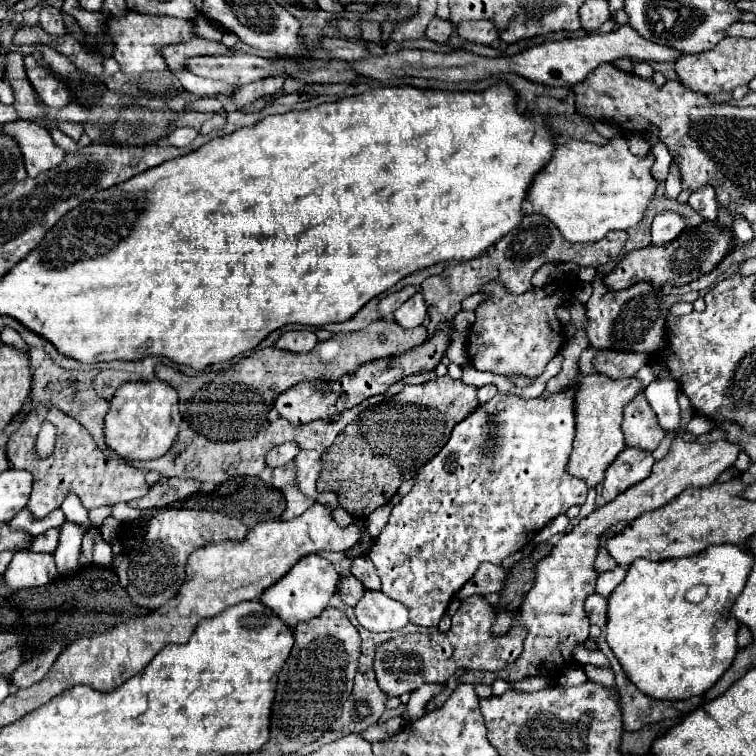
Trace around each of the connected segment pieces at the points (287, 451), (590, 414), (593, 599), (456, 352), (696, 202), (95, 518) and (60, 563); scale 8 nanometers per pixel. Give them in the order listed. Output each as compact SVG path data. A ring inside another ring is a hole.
M284 443L284 445L268 451L266 463L268 463L268 467L284 467L284 465L292 463L298 453L300 453L300 447L296 443Z
M592 373L580 379L576 391L576 437L568 461L568 473L572 477L584 479L588 487L596 487L604 481L606 469L626 449L624 435L620 431L622 409L638 393L642 393L642 381L636 377L610 379L600 373Z
M592 593L588 599L586 599L586 615L590 617L592 625L598 625L598 627L604 627L606 625L606 599Z
M454 333L454 343L452 343L452 347L450 347L450 361L456 363L456 365L468 363L466 345L464 345L464 335L460 335L460 333Z
M704 185L704 187L698 187L696 191L692 191L688 203L692 205L692 209L702 213L704 219L716 219L718 217L716 189L712 185Z
M99 507L89 512L89 518L93 525L101 526L104 520L111 516L111 507Z
M64 521L60 525L60 539L58 539L58 547L54 551L56 567L58 567L60 575L78 571L78 553L80 553L82 537L84 537L84 529L78 523Z

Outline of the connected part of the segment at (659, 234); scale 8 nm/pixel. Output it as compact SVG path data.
M664 211L656 215L652 223L652 245L674 241L684 231L686 225L688 225L688 219L676 211Z

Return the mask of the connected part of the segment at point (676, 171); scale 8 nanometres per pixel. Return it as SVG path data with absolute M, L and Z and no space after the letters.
M678 157L672 159L672 165L670 165L670 173L668 173L668 179L666 179L666 197L670 199L676 199L682 191L682 181L680 181L680 167L678 167Z

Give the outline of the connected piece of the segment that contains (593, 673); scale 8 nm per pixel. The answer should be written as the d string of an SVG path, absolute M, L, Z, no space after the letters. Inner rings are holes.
M592 664L583 666L590 681L600 683L609 689L616 690L614 673L610 667L597 667Z

